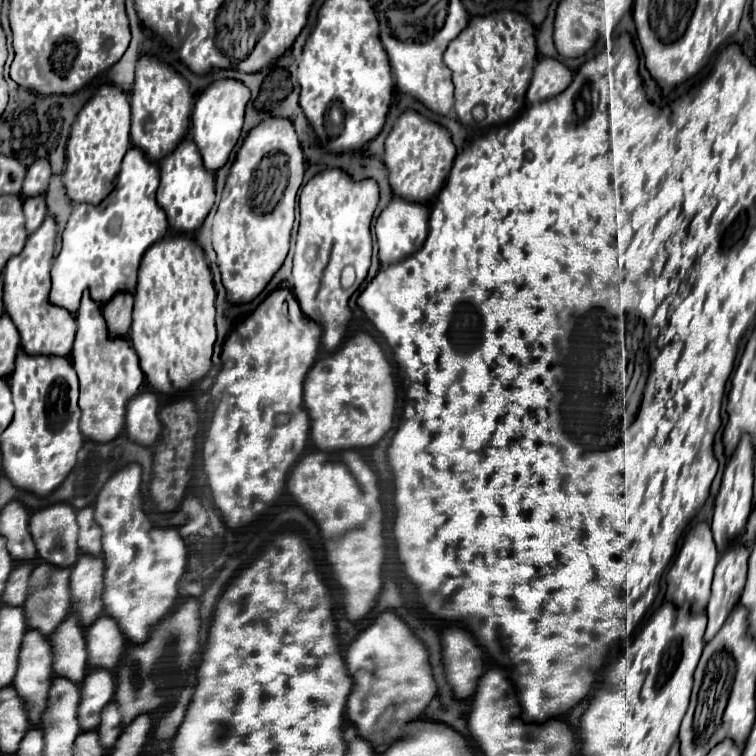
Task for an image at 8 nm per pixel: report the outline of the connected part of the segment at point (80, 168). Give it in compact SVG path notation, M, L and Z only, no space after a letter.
M102 84L96 94L84 104L74 120L66 148L66 170L62 180L68 196L74 202L100 204L114 188L114 180L120 172L120 162L130 148L130 104L128 96L114 84Z

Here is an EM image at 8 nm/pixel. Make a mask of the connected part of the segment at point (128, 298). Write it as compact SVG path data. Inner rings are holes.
M116 292L112 300L108 300L102 308L104 318L108 322L108 330L114 336L126 336L132 324L132 306L134 294L132 292Z

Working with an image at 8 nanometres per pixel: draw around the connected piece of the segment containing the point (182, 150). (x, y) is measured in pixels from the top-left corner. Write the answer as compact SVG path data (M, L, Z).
M184 138L164 160L160 160L160 186L158 186L158 204L162 204L168 224L176 232L194 232L204 222L206 214L214 204L216 180L210 170L204 168L202 156L192 138Z

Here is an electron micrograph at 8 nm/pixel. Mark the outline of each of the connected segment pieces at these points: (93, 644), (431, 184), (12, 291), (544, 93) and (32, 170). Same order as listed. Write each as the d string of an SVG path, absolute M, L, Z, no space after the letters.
M102 614L86 628L84 636L88 646L88 668L116 668L126 646L126 638L122 636L116 620Z
M406 110L398 116L394 122L386 142L384 142L384 164L390 172L390 186L396 196L402 196L410 202L428 202L432 200L440 188L444 186L444 180L452 168L456 156L456 146L452 144L450 132L420 112Z
M52 214L46 216L42 226L26 238L24 250L18 256L12 256L2 270L4 280L4 310L14 320L20 338L22 350L26 354L54 354L68 356L72 350L76 334L76 318L66 308L54 306L50 302L50 268L54 258L56 242L56 220Z
M538 58L534 66L534 76L526 92L526 102L534 104L552 96L558 96L572 80L572 70L558 62L556 58Z
M38 158L32 166L28 166L24 184L22 184L22 196L36 196L46 192L46 184L50 180L50 162L46 158Z

